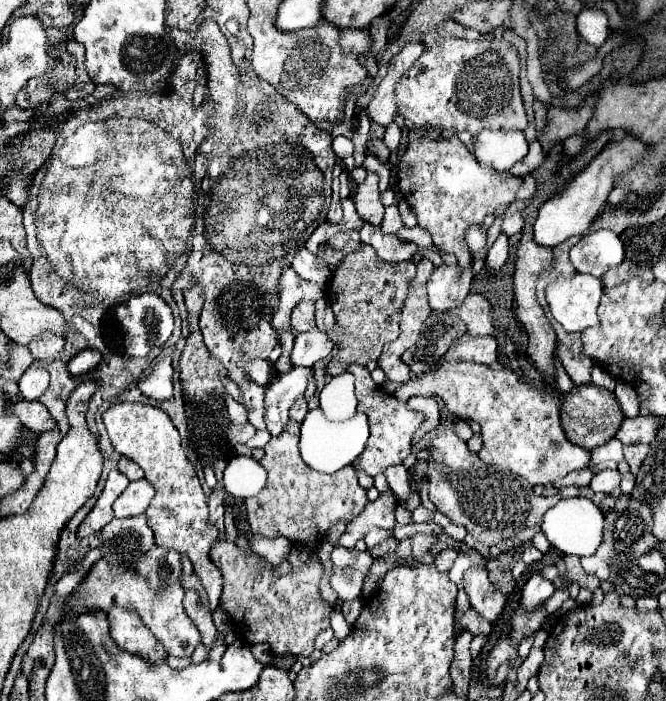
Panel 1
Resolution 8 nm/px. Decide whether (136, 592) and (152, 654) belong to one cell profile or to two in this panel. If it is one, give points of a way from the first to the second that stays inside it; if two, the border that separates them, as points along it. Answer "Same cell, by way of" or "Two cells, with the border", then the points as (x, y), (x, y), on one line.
Two cells, with the border (106, 611), (115, 606), (122, 606), (137, 612), (147, 625), (147, 628), (161, 640), (163, 646), (167, 649), (168, 656)

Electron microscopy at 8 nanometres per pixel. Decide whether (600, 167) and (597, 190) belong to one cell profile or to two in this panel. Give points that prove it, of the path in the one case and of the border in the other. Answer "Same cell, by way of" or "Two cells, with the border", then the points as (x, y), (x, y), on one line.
Same cell, by way of (593, 179)

